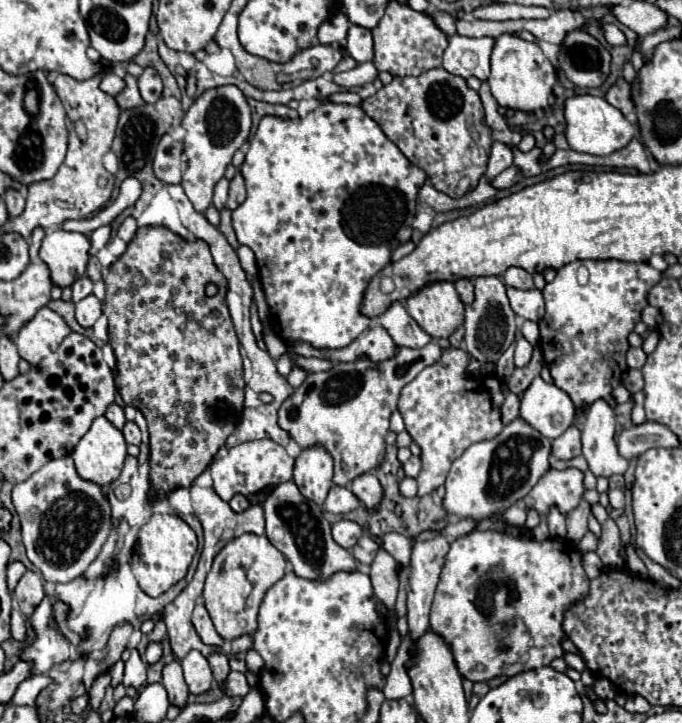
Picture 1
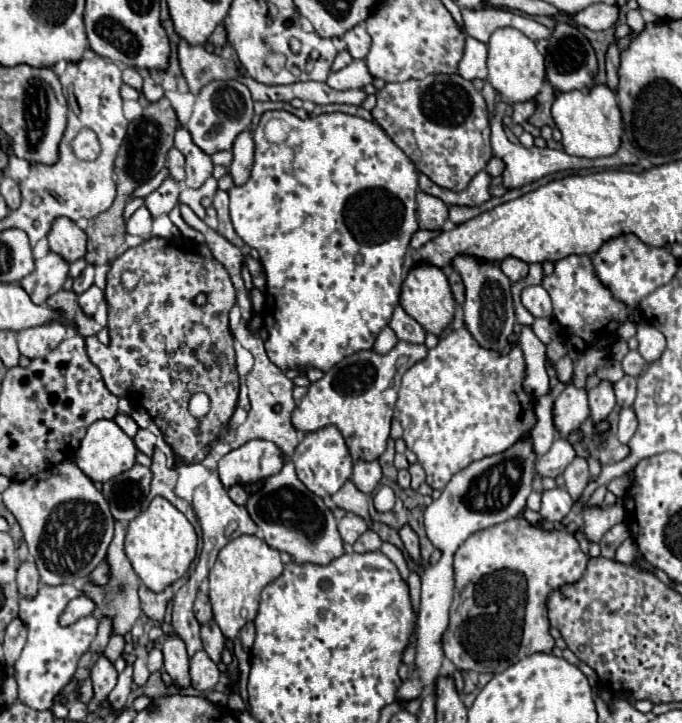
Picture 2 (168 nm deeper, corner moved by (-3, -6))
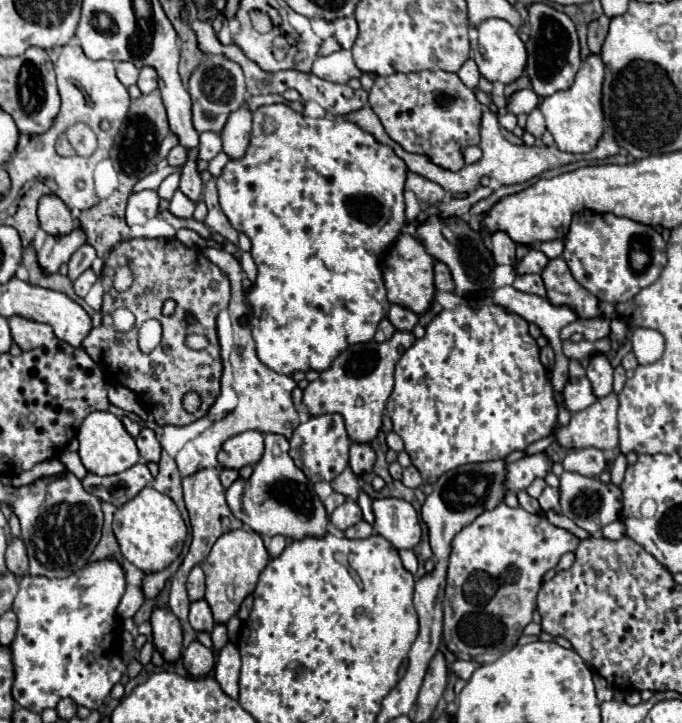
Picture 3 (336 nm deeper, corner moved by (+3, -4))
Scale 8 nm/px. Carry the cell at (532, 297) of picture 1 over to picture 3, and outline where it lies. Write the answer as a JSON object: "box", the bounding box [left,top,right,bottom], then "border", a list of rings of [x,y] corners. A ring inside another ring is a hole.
{"box":[512,274,546,298],"border":[[[524,274],[524,276],[518,276],[512,286],[516,290],[524,290],[526,294],[540,294],[540,298],[546,296],[546,290],[544,290],[544,284],[542,284],[540,274]]]}

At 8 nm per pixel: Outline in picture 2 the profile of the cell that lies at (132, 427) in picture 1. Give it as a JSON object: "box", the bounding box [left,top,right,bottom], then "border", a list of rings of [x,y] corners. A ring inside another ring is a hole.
{"box":[134,430,156,456],"border":[[[140,430],[140,432],[134,436],[134,444],[138,446],[140,452],[144,452],[146,456],[152,456],[152,454],[154,454],[156,436],[154,436],[150,430]]]}

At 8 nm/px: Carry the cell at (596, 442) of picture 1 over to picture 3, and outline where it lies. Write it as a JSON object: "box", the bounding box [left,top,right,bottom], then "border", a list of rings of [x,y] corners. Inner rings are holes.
{"box":[586,356,612,398],"border":[[[594,356],[586,368],[586,376],[592,382],[592,392],[596,398],[604,398],[604,394],[612,392],[612,366],[606,356]]]}

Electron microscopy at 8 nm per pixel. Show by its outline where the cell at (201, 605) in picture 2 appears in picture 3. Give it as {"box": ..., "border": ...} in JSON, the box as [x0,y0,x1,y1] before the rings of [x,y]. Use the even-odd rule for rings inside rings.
{"box":[188,566,204,602],"border":[[[194,566],[190,576],[188,576],[188,598],[190,602],[202,600],[204,598],[204,572],[200,566]]]}

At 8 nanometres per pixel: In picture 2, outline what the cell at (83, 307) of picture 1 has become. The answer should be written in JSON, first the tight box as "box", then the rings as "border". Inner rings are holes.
{"box":[80,284,104,316],"border":[[[92,284],[86,292],[82,292],[82,294],[80,294],[82,310],[84,310],[86,314],[90,314],[90,316],[96,312],[96,306],[100,304],[100,300],[104,300],[104,292],[102,292],[96,284]]]}

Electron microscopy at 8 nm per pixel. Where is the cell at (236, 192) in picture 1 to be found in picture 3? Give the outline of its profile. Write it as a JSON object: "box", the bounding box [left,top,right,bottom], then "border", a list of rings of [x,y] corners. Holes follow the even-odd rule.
{"box":[220,106,252,158],"border":[[[242,106],[240,110],[232,112],[220,138],[224,144],[224,152],[228,158],[244,158],[248,142],[250,142],[250,128],[252,128],[252,112]]]}

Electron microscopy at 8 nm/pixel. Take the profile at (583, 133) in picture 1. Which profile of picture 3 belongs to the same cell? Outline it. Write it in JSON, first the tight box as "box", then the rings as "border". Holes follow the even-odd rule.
{"box":[540,54,604,154],"border":[[[592,54],[576,74],[576,82],[552,96],[546,96],[540,104],[540,112],[546,118],[546,128],[556,140],[556,146],[562,152],[586,154],[596,148],[596,142],[602,138],[604,128],[604,110],[602,110],[602,82],[604,82],[604,64],[600,56]]]}

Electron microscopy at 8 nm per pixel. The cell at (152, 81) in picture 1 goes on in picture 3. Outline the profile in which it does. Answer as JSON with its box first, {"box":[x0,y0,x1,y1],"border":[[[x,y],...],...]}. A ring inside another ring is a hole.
{"box":[138,66,158,94],"border":[[[146,66],[140,70],[140,76],[138,76],[138,88],[142,94],[150,94],[158,88],[158,82],[156,82],[156,72],[154,68]]]}

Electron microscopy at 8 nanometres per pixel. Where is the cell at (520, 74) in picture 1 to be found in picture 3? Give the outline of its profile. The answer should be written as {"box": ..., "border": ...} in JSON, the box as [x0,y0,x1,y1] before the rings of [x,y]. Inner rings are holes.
{"box":[474,18,526,84],"border":[[[490,18],[484,20],[478,26],[478,48],[474,50],[474,62],[480,70],[480,74],[488,80],[488,82],[502,82],[502,84],[512,84],[514,80],[518,80],[524,74],[526,68],[526,46],[518,36],[518,30],[512,28],[508,22],[500,20],[500,18]]]}

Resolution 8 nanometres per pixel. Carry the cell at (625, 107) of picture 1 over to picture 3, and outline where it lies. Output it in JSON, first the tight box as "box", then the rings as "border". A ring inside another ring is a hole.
{"box":[588,16,610,54],"border":[[[600,16],[596,22],[590,24],[590,28],[588,28],[588,48],[590,48],[592,54],[600,54],[600,46],[604,44],[604,38],[608,34],[608,26],[610,26],[608,16]]]}

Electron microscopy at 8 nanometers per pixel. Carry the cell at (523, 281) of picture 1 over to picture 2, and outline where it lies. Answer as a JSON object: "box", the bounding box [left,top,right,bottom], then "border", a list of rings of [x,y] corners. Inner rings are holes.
{"box":[500,256,528,282],"border":[[[514,256],[504,258],[502,264],[500,264],[500,268],[502,268],[502,272],[504,272],[512,282],[516,282],[516,280],[520,280],[520,278],[524,278],[524,276],[528,274],[528,264],[522,262],[522,260],[518,260],[518,258],[514,258]]]}

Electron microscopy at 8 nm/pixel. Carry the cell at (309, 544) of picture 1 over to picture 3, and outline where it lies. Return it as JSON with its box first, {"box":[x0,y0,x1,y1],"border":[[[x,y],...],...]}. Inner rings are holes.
{"box":[226,434,328,540],"border":[[[266,434],[266,450],[262,460],[254,466],[248,480],[238,478],[228,490],[226,500],[232,514],[250,526],[260,536],[284,536],[292,540],[300,538],[324,538],[328,532],[328,514],[322,500],[316,496],[312,482],[294,466],[288,456],[288,440],[278,434]]]}

